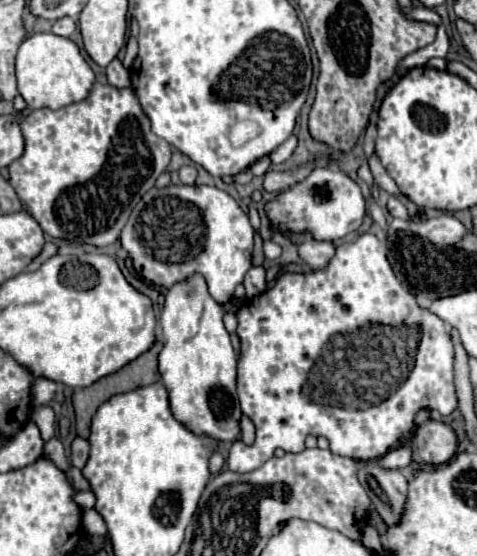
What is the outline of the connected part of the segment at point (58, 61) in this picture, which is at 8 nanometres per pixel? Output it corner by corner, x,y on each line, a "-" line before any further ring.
36,32
18,48
16,80
18,94
26,100
28,110
44,106
56,110
84,100
94,84
94,72
80,54
80,48
70,38
62,38
52,32

